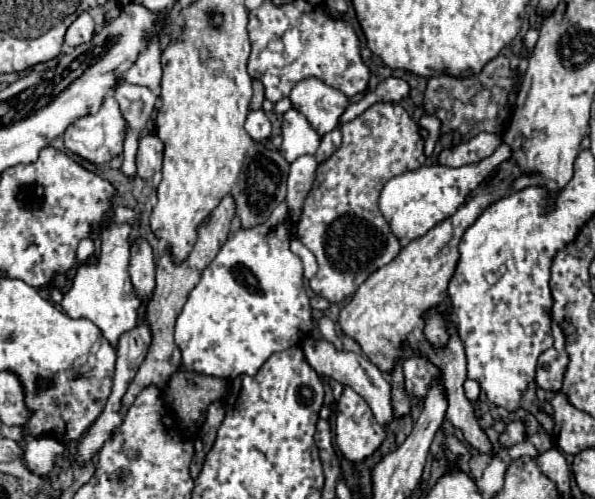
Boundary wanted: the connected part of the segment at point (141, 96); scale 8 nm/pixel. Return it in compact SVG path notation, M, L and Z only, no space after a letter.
M122 79L118 81L118 87L114 89L114 97L120 103L120 111L126 119L126 139L124 139L124 151L122 151L124 161L120 171L126 177L134 177L136 175L134 157L138 149L138 139L154 111L154 103L158 97L150 89L140 85L130 85Z

